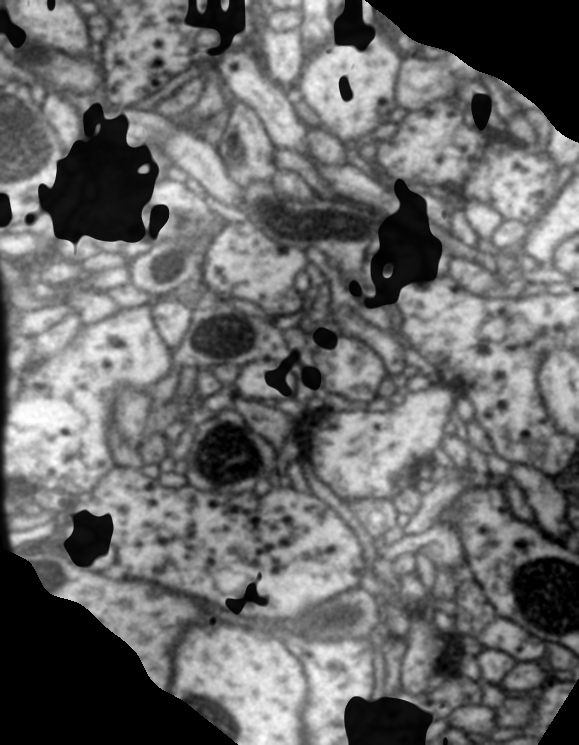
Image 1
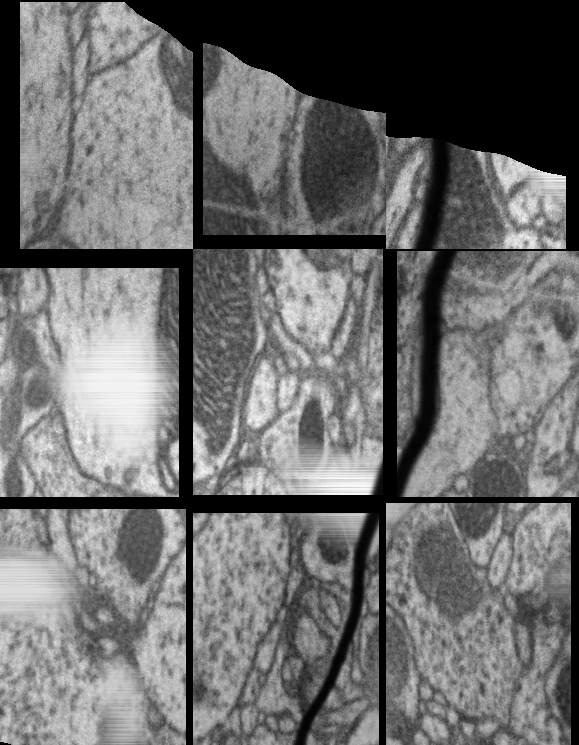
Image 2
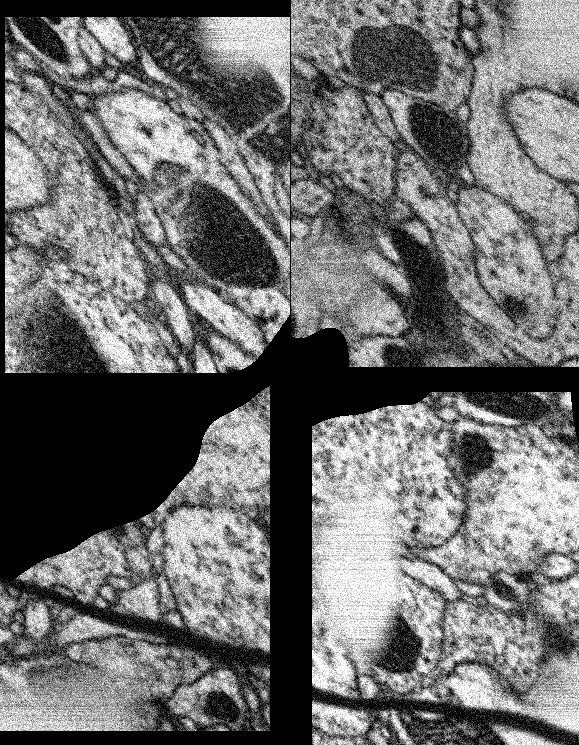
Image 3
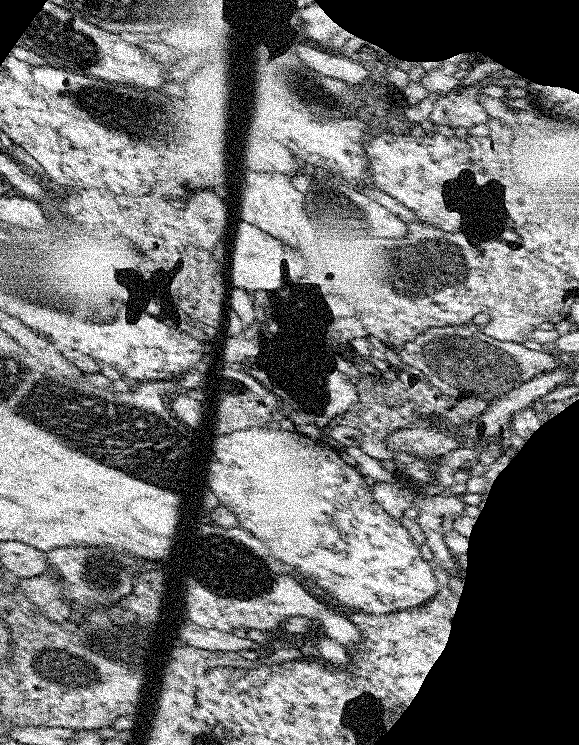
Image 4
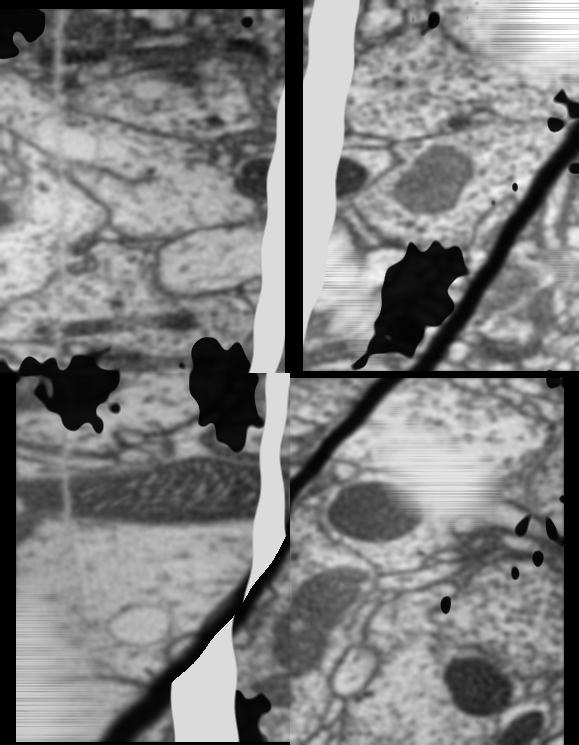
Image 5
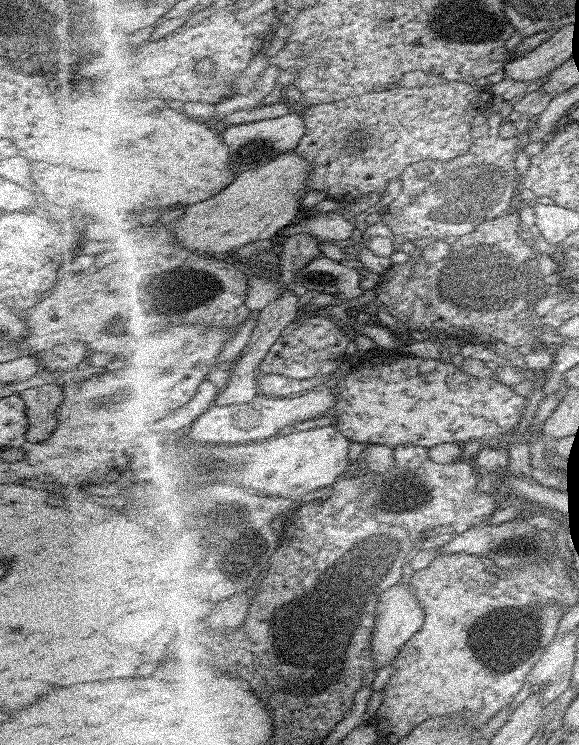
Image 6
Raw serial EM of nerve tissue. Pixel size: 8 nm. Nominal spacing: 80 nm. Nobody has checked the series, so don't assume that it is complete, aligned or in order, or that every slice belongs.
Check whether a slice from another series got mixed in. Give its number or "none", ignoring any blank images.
1

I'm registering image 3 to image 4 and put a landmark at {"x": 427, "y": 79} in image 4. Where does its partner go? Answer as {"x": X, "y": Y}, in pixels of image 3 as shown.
{"x": 312, "y": 236}

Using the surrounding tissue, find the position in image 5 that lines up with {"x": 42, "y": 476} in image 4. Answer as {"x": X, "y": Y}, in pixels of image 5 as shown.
{"x": 146, "y": 568}

